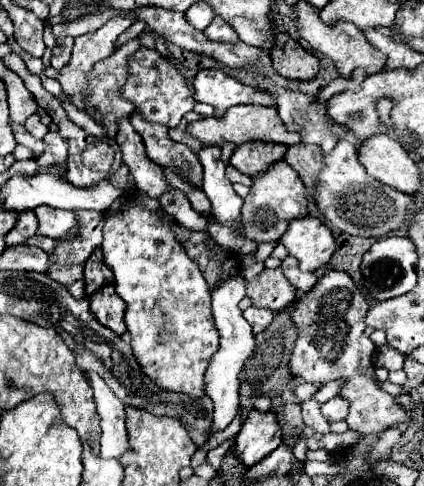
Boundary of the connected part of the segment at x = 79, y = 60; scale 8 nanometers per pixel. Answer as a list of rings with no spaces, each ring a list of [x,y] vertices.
[[[112,17],[112,19],[110,19],[106,25],[102,25],[98,31],[76,37],[76,41],[74,41],[74,51],[72,51],[72,59],[70,59],[70,63],[68,63],[64,69],[60,69],[58,81],[60,81],[62,89],[64,89],[64,93],[70,95],[72,103],[74,103],[78,109],[84,109],[86,91],[88,91],[88,87],[92,85],[92,81],[90,81],[88,77],[90,77],[94,65],[96,65],[98,61],[110,57],[110,55],[116,51],[118,35],[120,35],[122,31],[126,31],[132,23],[134,23],[134,17]]]

